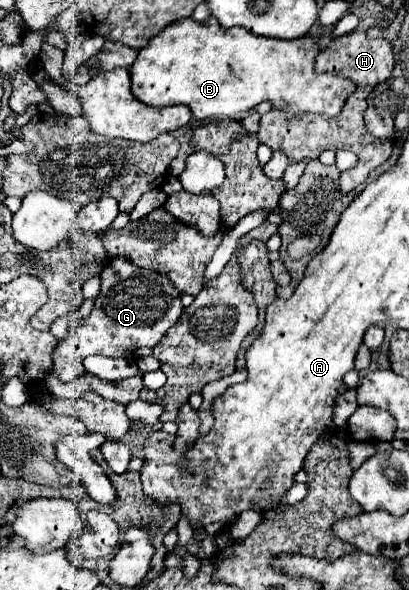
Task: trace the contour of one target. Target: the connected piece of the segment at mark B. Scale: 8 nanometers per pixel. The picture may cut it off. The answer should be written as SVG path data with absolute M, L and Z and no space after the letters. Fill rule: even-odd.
M187 17L167 25L163 31L151 37L143 49L139 49L137 59L129 69L131 91L141 103L151 107L187 105L195 119L201 121L209 117L233 117L235 113L257 107L261 101L271 101L275 107L287 111L287 117L303 111L337 117L345 99L353 91L353 83L335 75L315 75L317 53L319 47L311 37L301 37L299 41L279 41L255 37L241 27L223 29L215 17L209 17L203 23Z

